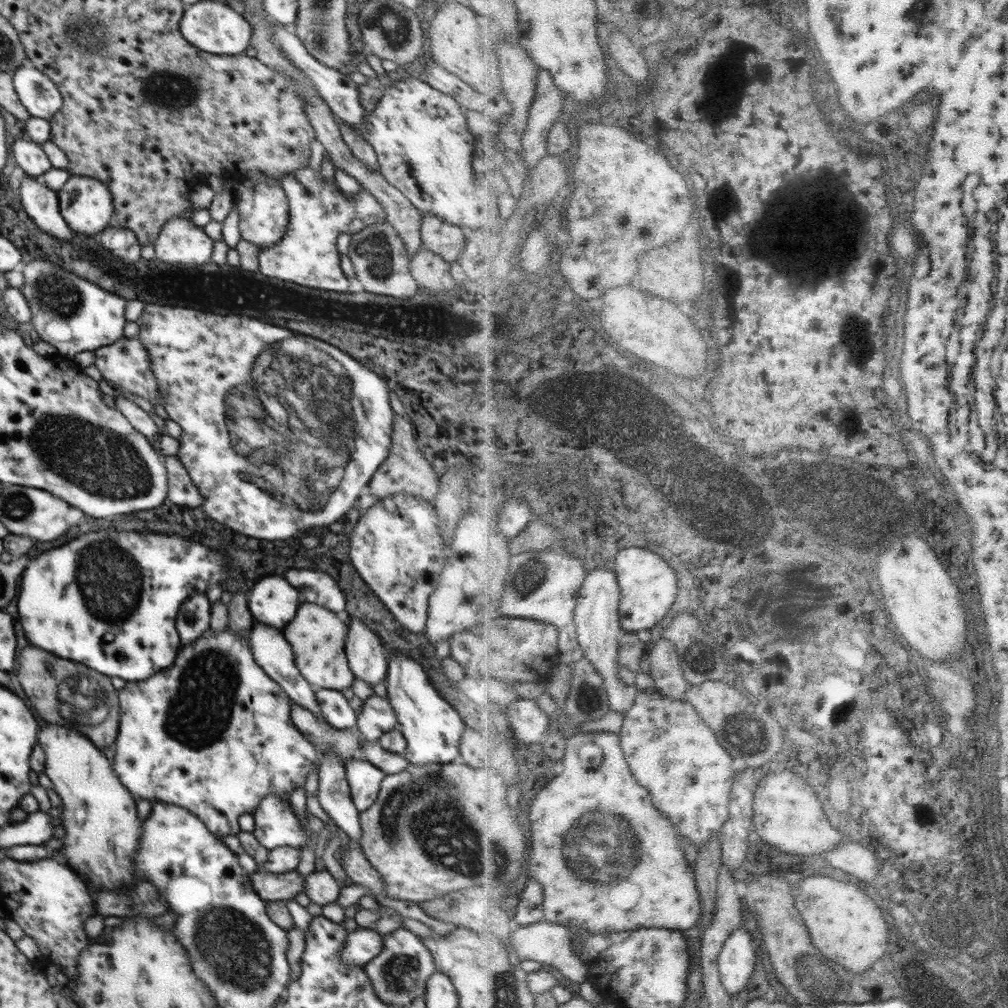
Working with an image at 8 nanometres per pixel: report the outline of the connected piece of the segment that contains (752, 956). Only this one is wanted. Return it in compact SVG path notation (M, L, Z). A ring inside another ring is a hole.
M739 928L724 947L720 958L721 977L734 997L752 986L750 980L758 964L757 941L749 931Z

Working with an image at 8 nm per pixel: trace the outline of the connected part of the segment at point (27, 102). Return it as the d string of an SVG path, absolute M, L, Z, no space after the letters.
M28 58L12 75L20 102L31 116L52 121L62 108L63 96L50 77L40 72Z

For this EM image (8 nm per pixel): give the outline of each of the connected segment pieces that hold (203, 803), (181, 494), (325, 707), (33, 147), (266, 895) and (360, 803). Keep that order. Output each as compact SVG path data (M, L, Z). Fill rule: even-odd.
M230 628L220 632L205 630L194 642L181 647L176 662L167 669L162 669L160 674L152 676L144 682L126 682L124 688L118 690L120 713L119 731L114 742L114 762L112 764L119 781L130 791L135 802L142 799L150 802L164 802L166 804L180 806L184 810L194 814L206 825L209 832L218 838L226 835L236 835L241 832L238 819L244 814L253 814L264 797L274 795L282 798L282 802L291 804L289 798L296 787L304 787L306 777L311 770L319 764L320 753L304 734L299 731L291 719L291 699L283 691L281 686L272 680L254 660L251 646L246 642L246 637L235 633Z
M177 456L165 457L164 466L168 474L167 499L176 506L200 507L203 504L202 493L188 476L180 459Z
M315 690L316 702L325 722L335 729L353 729L357 724L356 712L339 690Z
M26 137L16 140L12 144L12 152L16 157L17 166L20 166L24 173L35 179L52 167L50 159L46 156L41 145Z
M298 871L283 874L254 872L250 875L250 882L265 901L288 901L305 890L306 880Z
M356 756L344 761L346 778L349 784L350 794L353 798L353 804L359 813L365 812L367 808L374 805L376 797L379 795L382 779L387 775L383 770L374 766L364 758Z

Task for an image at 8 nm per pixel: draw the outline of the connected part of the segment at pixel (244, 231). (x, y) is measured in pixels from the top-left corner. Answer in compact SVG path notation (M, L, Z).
M246 180L240 184L240 190L236 194L241 240L247 240L262 249L274 247L287 231L287 222L289 222L288 197L284 189L278 184L278 181L268 184L267 182Z

